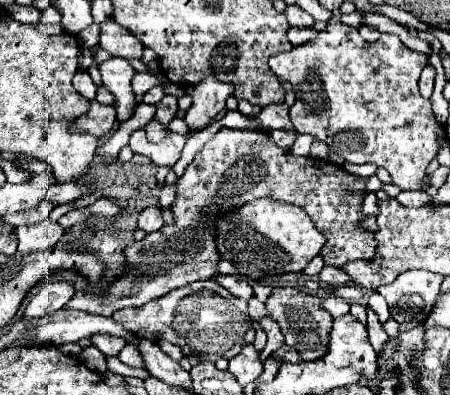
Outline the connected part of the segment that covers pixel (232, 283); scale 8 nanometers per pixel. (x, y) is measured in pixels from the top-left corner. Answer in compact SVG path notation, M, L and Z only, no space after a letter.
M217 274L215 280L217 280L217 284L225 286L233 296L239 296L239 298L243 298L243 300L249 300L251 294L253 294L253 290L251 290L251 286L247 284L247 280L241 280L241 278L233 276L233 274Z

